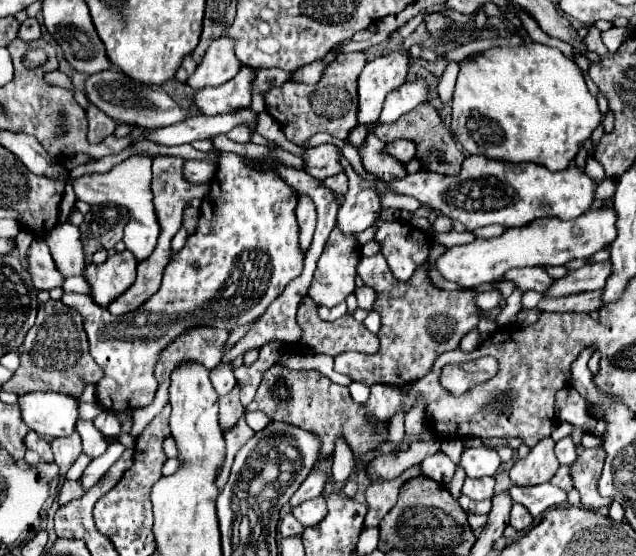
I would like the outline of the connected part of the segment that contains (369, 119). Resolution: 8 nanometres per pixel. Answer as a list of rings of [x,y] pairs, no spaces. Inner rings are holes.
[[[389,51],[365,65],[359,75],[359,123],[369,125],[379,117],[385,97],[407,81],[409,53]]]

